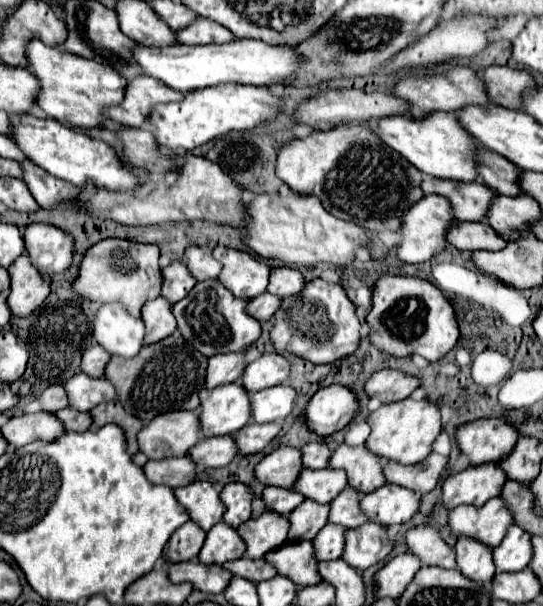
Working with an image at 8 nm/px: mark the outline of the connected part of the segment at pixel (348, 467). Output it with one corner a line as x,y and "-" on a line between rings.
340,445
332,453
328,469
342,469
348,477
348,485
358,493
372,493
386,483
386,479
382,477
382,459
370,455
364,445

